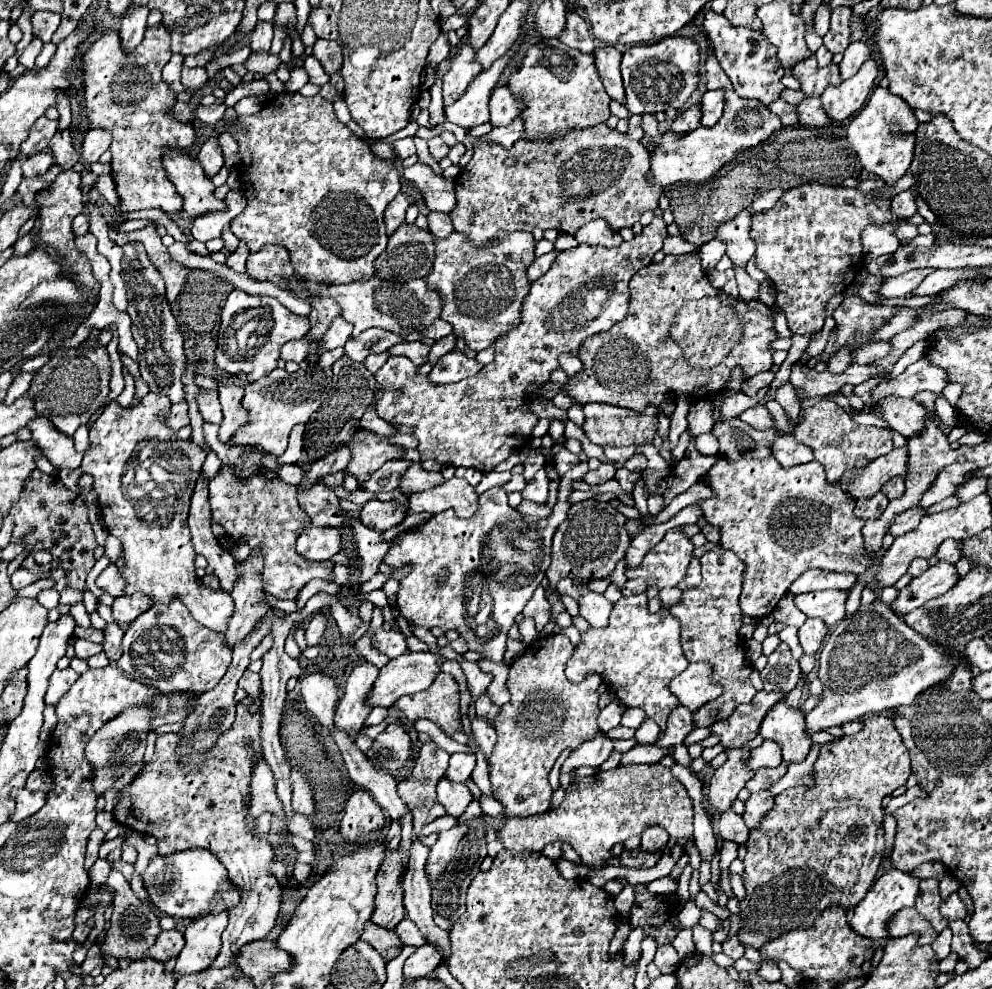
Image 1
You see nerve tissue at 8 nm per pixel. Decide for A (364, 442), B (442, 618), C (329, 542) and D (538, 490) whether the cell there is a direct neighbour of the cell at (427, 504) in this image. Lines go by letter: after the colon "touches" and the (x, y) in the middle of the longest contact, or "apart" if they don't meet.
A: apart
B: touches (455, 512)
C: apart
D: apart

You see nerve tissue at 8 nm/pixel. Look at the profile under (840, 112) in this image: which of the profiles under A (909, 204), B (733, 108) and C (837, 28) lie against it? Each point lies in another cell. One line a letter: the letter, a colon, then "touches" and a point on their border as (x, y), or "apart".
A: apart
B: apart
C: apart

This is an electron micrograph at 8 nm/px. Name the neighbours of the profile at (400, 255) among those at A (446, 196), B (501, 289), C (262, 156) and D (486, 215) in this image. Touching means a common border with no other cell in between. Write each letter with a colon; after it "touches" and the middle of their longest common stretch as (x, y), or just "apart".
A: apart
B: touches (433, 258)
C: touches (379, 255)
D: apart

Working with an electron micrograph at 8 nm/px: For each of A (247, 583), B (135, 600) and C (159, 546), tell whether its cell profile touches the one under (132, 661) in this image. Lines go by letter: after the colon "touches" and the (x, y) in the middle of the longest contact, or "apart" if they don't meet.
A: touches (226, 642)
B: touches (142, 613)
C: touches (190, 613)

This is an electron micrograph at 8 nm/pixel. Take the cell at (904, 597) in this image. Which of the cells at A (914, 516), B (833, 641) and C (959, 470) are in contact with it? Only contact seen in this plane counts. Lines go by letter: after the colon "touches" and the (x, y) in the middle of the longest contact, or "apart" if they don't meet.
A: apart
B: touches (893, 612)
C: apart

